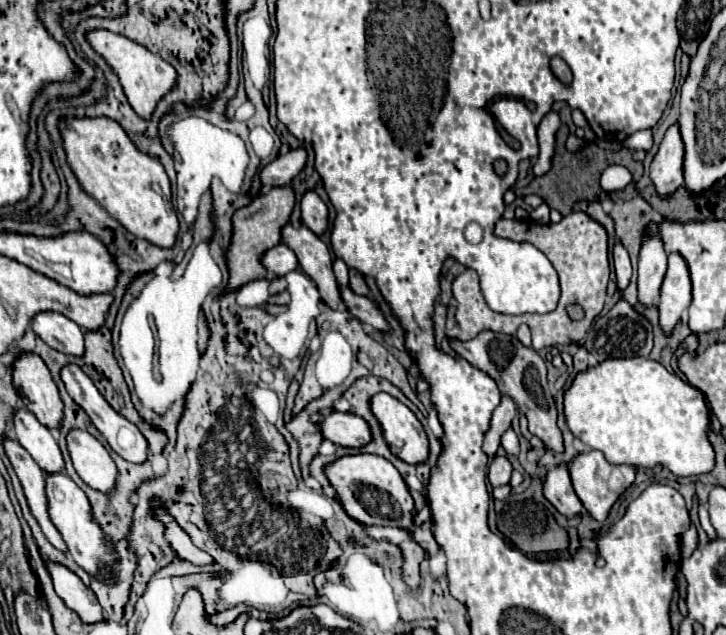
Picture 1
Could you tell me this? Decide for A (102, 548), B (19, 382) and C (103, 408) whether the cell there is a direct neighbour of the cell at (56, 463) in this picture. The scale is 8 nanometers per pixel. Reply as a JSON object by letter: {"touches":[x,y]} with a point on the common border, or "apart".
{"A":{"touches":[54,472]},"B":{"touches":[35,417]},"C":"apart"}

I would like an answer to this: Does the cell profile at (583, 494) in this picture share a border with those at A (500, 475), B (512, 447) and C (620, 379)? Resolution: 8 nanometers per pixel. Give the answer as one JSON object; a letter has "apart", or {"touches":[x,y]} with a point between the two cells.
{"A":"apart","B":"apart","C":{"touches":[614,463]}}

